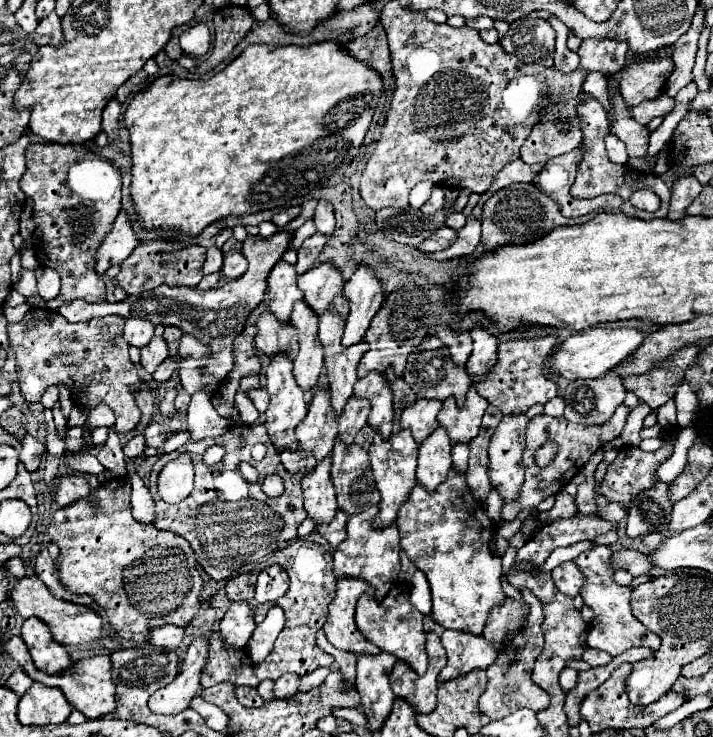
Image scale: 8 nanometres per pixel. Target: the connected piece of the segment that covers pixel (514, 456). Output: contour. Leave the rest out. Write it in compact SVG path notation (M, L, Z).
M525 414L503 416L489 444L489 478L503 500L515 500L523 484L523 450L525 450Z

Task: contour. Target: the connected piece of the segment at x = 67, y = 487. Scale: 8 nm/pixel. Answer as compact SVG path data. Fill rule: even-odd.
M65 474L57 476L57 488L55 488L55 500L59 506L67 506L79 496L87 496L89 484L85 480L85 474Z

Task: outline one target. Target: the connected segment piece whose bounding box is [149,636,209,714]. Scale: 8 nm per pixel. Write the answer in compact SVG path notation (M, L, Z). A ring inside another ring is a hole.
M195 636L191 646L185 650L185 658L179 666L177 678L169 686L157 690L151 696L149 700L151 712L177 714L189 706L191 698L201 690L199 678L201 678L207 654L209 654L209 638Z

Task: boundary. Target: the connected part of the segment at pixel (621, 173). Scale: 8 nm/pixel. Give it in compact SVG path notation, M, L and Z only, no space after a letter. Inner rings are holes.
M587 96L587 100L579 106L579 116L583 120L583 146L585 146L585 156L583 160L579 162L579 168L577 168L577 178L571 186L571 196L575 198L595 198L599 194L607 194L607 192L615 192L617 196L623 198L623 206L621 206L621 212L627 214L627 216L635 216L635 218L667 218L667 208L669 208L669 196L671 196L671 190L667 188L667 184L655 176L655 174L645 174L645 172L637 172L629 166L623 166L623 164L613 164L609 158L607 158L607 150L605 150L605 136L609 134L609 122L607 122L607 114L605 110L601 108L601 104L593 98L593 96ZM639 188L649 188L653 190L659 198L661 198L661 208L657 212L643 212L639 208L633 208L631 202L629 202L629 196L631 192L639 190Z

